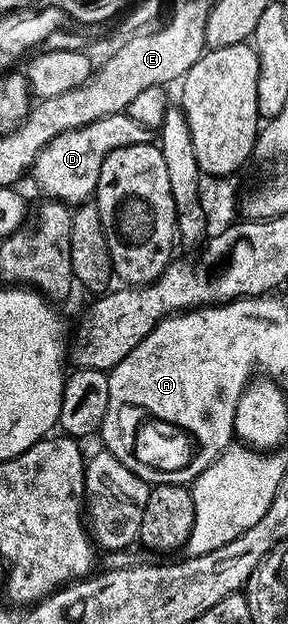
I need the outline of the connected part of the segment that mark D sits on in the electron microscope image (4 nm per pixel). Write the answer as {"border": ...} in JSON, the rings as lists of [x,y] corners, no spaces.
{"border":[[[128,111],[107,114],[107,118],[99,118],[87,126],[67,130],[56,136],[35,158],[31,177],[45,191],[46,197],[70,206],[84,204],[96,193],[99,170],[103,170],[103,162],[107,154],[111,154],[111,150],[136,144],[151,144],[154,140],[154,129],[135,122],[135,118],[131,118]]]}

